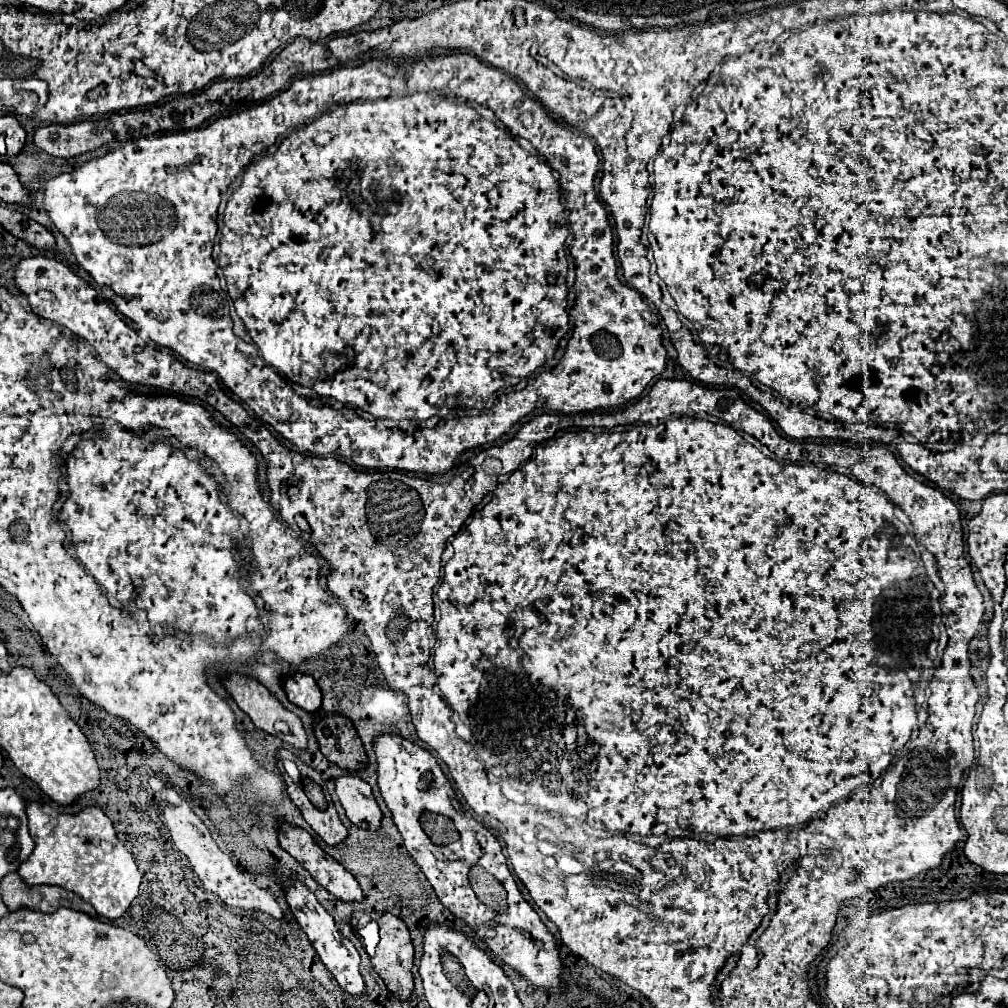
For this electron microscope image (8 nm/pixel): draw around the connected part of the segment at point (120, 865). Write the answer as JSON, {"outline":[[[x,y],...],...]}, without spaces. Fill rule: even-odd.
{"outline":[[[26,801],[30,835],[36,843],[32,855],[20,865],[18,875],[30,885],[58,885],[94,905],[96,913],[106,919],[118,919],[138,895],[140,871],[126,847],[118,841],[112,821],[100,807],[84,807],[70,815],[48,803]]]}

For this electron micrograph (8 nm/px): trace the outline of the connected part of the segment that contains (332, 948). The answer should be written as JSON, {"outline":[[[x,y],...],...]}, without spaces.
{"outline":[[[294,883],[292,887],[288,887],[288,889],[286,889],[286,899],[288,899],[290,911],[294,913],[296,921],[300,923],[300,927],[302,927],[304,933],[308,935],[308,939],[310,939],[310,943],[314,945],[316,953],[320,955],[320,959],[322,959],[322,963],[326,965],[326,969],[334,975],[334,979],[338,981],[338,985],[340,985],[346,993],[350,993],[350,995],[362,995],[362,993],[366,991],[366,985],[364,985],[364,979],[362,979],[360,969],[358,969],[358,967],[360,967],[360,955],[358,955],[356,947],[350,943],[350,939],[346,939],[346,937],[338,931],[332,915],[316,901],[314,893],[308,891],[302,883]]]}

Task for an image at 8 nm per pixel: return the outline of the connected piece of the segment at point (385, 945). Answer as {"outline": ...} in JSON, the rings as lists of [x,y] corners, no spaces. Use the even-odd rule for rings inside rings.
{"outline":[[[368,913],[368,915],[380,925],[380,943],[376,947],[376,955],[372,957],[372,965],[374,965],[376,973],[384,979],[390,993],[402,1001],[408,1001],[414,991],[414,977],[412,977],[414,947],[412,947],[410,931],[402,919],[394,917],[390,913]]]}

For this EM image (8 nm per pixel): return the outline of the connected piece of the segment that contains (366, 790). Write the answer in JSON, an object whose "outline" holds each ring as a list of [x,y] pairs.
{"outline":[[[356,773],[340,777],[336,781],[336,793],[348,819],[356,827],[364,831],[378,831],[382,827],[382,811],[372,793],[372,787]]]}

